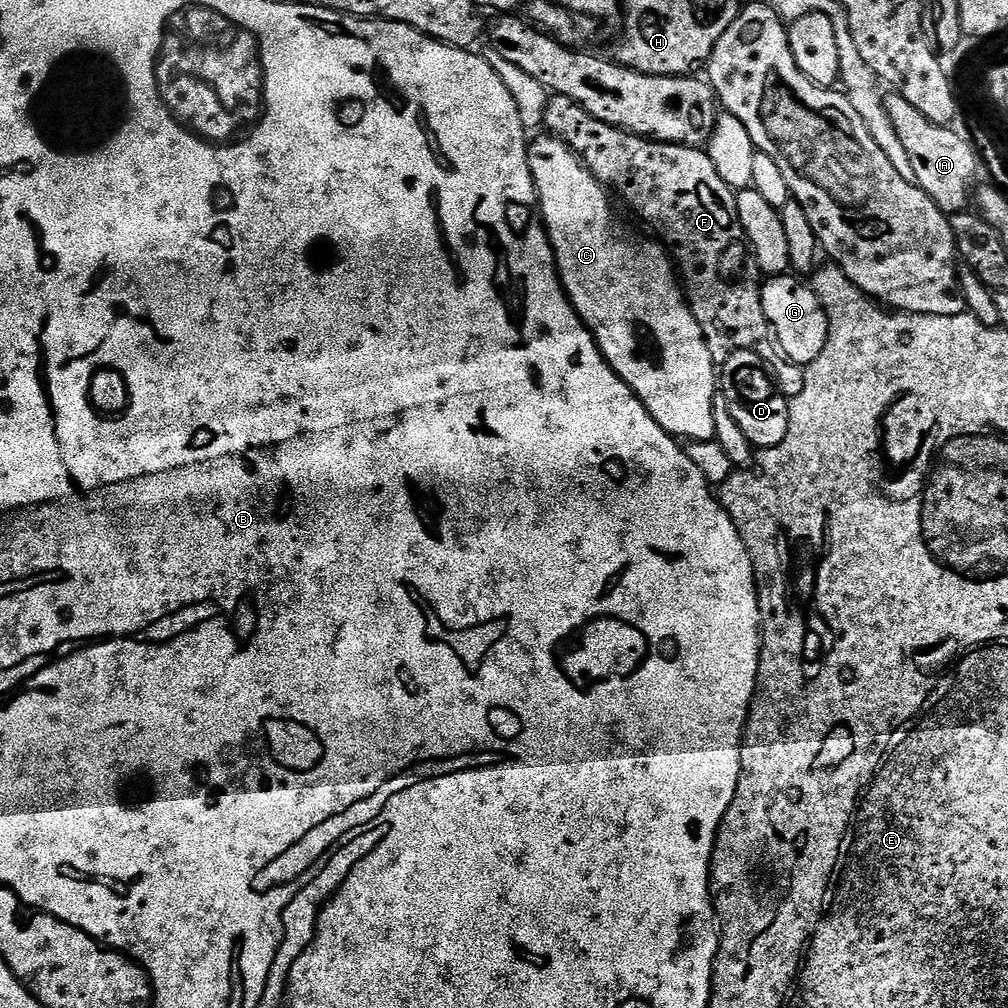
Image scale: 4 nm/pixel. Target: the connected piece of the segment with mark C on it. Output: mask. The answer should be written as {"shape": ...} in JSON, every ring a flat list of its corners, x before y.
{"shape":[[551,134,540,135,544,136,538,137,537,140,533,139,528,145,528,161,530,162,532,177,536,183,536,198,540,218,544,221,544,229,548,232,548,240,552,243,552,253,556,255,556,268,560,271,560,280,564,283,564,291,567,292,569,300,576,307,579,316,584,319,585,326,592,332,597,346,600,347,600,353,607,360,613,372,617,372,622,378,622,382,626,382,626,386,630,386,630,390,644,403,646,410,654,418,654,422,658,422,658,426,662,426,662,430,666,430,671,436,677,438,685,436,685,441,688,442,713,439,716,434,716,427,714,426,712,401,718,396,718,365,713,362,710,350,706,346,704,331,698,326,692,308,688,305,686,293,678,279,678,269,668,249,664,247,663,243,657,242,655,239,652,239,653,241,639,240,636,236,627,236,620,229,620,224,616,221,615,214,612,213,612,204,608,201,609,189,597,180,593,172,584,165,584,161,568,145]]}

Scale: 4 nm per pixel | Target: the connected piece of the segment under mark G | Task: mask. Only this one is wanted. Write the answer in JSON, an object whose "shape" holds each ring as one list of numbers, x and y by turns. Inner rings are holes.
{"shape":[[792,274,774,276,763,281,760,289,762,310,768,319,769,329,780,348,799,366,807,366,822,354,828,341,828,319,811,283,802,281]]}

